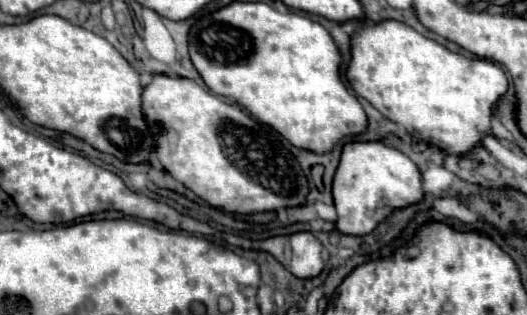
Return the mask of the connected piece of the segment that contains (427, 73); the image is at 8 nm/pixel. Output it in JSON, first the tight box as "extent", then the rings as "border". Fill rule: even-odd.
{"extent":[347,20,509,156],"border":[[[385,20],[379,24],[363,26],[361,32],[353,36],[351,48],[353,56],[347,70],[347,80],[351,88],[361,98],[371,102],[383,116],[407,128],[407,132],[417,140],[433,144],[447,154],[465,156],[473,148],[481,146],[487,136],[493,134],[491,122],[497,120],[497,102],[509,90],[509,80],[505,72],[493,62],[469,60],[455,52],[449,52],[439,42],[421,36],[411,26],[397,20]]]}

